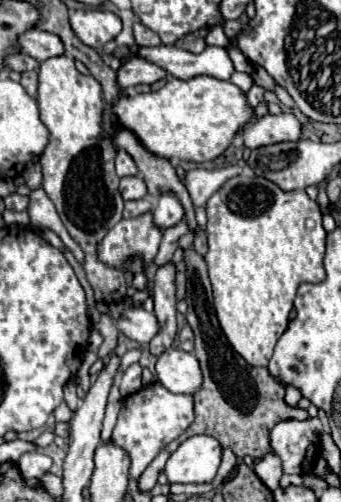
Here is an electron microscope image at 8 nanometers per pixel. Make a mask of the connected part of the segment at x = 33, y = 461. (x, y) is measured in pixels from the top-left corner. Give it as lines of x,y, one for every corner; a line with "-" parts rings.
35,450
35,452
27,452
27,454
23,454
23,456
17,460
17,466
19,466
21,476
23,476
25,480
43,476
45,472
49,472
51,464
53,464
53,460
51,460
49,456
45,456
45,454
37,452
37,450

